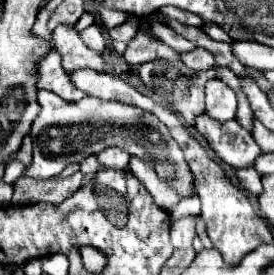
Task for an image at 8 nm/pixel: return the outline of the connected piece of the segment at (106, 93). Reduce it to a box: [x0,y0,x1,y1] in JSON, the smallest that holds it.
[71,68,181,128]

